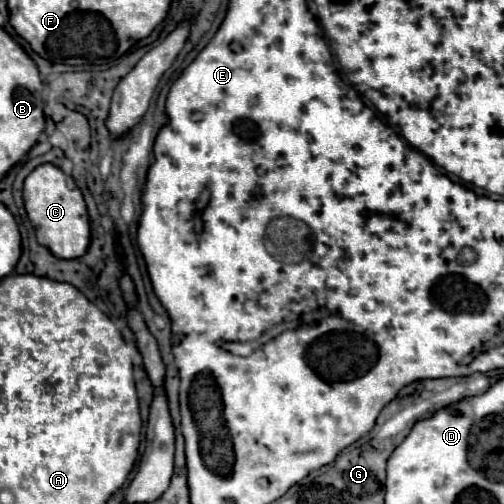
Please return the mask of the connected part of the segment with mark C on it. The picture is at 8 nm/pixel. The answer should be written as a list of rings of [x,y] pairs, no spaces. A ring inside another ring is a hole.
[[[45,163],[35,167],[23,185],[23,201],[29,221],[35,227],[37,241],[59,259],[75,259],[87,251],[89,245],[89,215],[81,191],[73,177],[65,175],[59,167]]]

